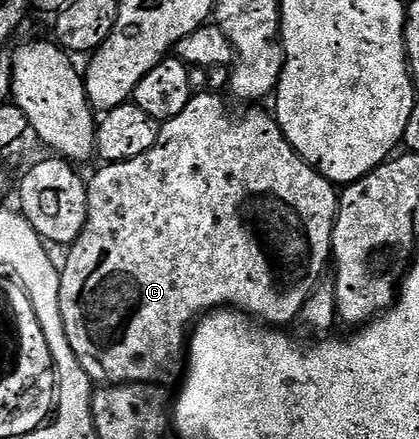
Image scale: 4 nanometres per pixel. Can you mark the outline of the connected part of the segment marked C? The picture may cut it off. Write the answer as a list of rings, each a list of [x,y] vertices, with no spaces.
[[[205,91],[192,96],[190,103],[186,103],[186,108],[179,115],[174,115],[174,119],[163,122],[160,126],[160,134],[158,135],[158,143],[154,143],[154,147],[150,147],[150,151],[146,151],[146,155],[138,155],[138,159],[126,159],[125,161],[113,161],[111,163],[101,164],[100,170],[93,175],[92,181],[87,182],[88,187],[88,214],[86,215],[86,223],[82,227],[82,235],[78,235],[78,239],[67,250],[68,258],[65,259],[64,265],[60,269],[60,306],[62,307],[62,323],[66,323],[66,339],[70,339],[70,347],[74,347],[74,355],[84,362],[85,366],[93,367],[97,365],[106,376],[112,377],[113,386],[119,387],[129,383],[164,383],[167,377],[172,377],[176,372],[181,372],[182,362],[186,357],[186,342],[190,337],[190,329],[193,323],[200,320],[201,316],[209,311],[215,311],[221,307],[235,307],[253,318],[259,319],[261,322],[267,323],[272,327],[288,327],[292,320],[299,318],[304,312],[304,304],[310,295],[320,284],[325,276],[324,268],[329,268],[330,258],[332,257],[332,232],[334,231],[334,223],[336,222],[336,210],[338,208],[338,189],[332,182],[327,181],[323,175],[312,165],[306,164],[298,155],[296,148],[289,143],[286,135],[280,129],[280,125],[276,122],[275,116],[271,112],[263,113],[260,107],[248,107],[245,113],[231,113],[228,105],[224,102],[225,98],[219,93]]]

